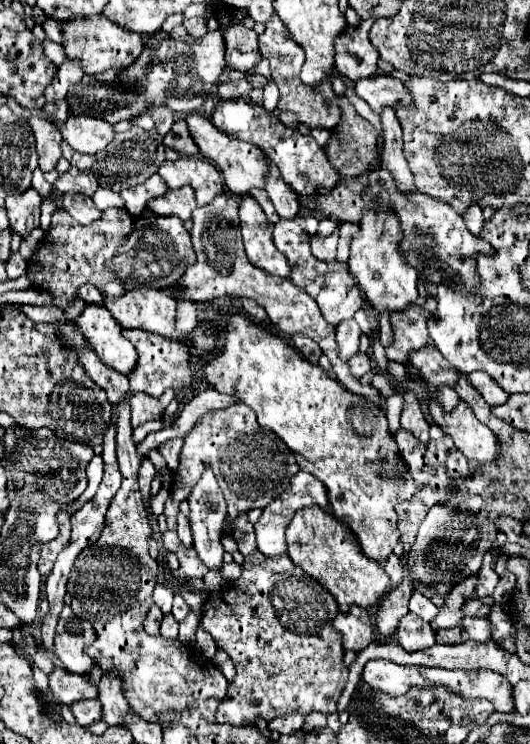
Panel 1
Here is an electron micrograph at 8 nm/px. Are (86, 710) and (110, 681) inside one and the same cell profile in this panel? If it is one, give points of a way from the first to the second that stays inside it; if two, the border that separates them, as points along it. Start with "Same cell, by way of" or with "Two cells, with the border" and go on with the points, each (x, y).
Two cells, with the border (98, 698), (100, 700), (100, 703), (102, 704), (101, 720)

